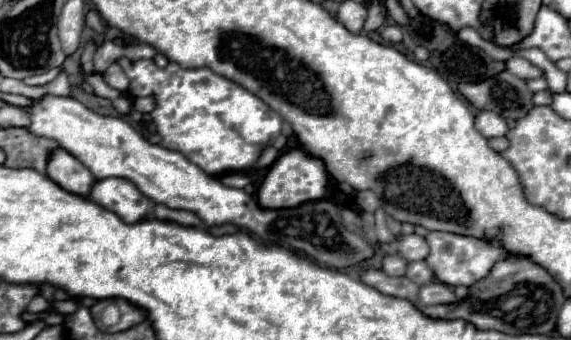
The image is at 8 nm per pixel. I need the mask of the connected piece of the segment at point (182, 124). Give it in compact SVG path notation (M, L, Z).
M121 58L119 64L131 80L133 96L155 96L157 108L151 112L151 118L163 138L161 146L181 152L189 162L197 164L211 176L251 168L261 150L281 132L283 118L275 110L255 94L209 68L185 70L175 62L159 68L153 60L131 62L127 58Z

